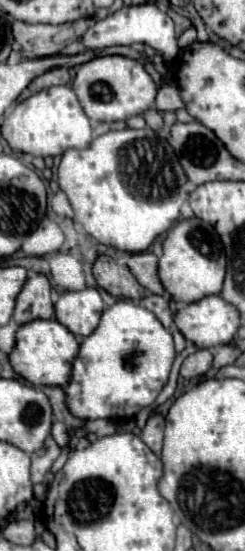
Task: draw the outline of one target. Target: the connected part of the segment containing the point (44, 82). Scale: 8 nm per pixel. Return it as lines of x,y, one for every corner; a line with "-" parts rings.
52,68
52,70
48,70
48,72
40,74
40,76
36,76
36,78
30,82
28,90
34,94
34,92
38,92
38,90
42,90
42,88
50,88
50,86
56,86
56,84
68,84
68,82
70,82
70,72
68,72
68,68

